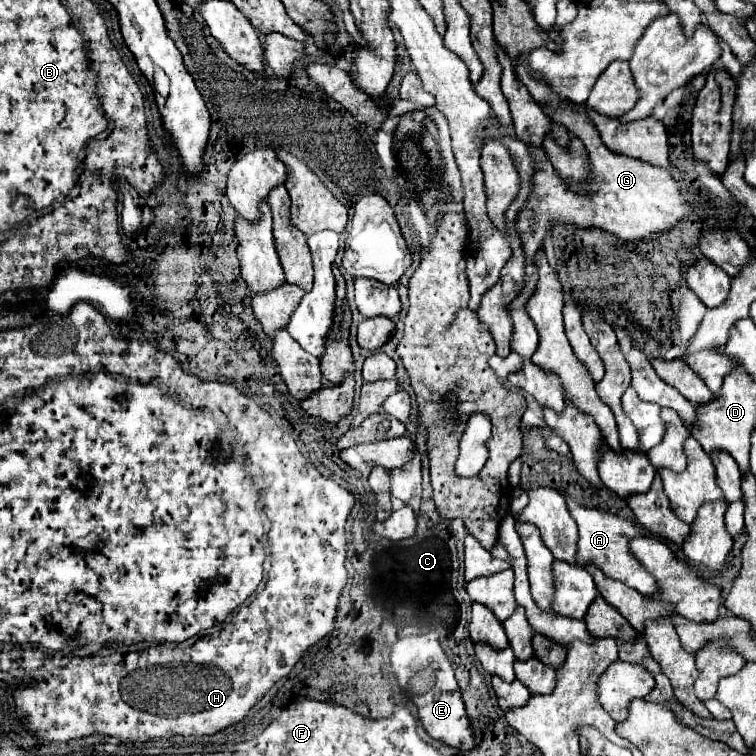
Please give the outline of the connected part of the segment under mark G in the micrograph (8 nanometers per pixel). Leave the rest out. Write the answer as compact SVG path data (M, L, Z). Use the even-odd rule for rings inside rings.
M559 107L553 109L549 117L557 119L567 127L569 133L577 135L587 153L589 153L589 171L591 171L591 183L583 187L581 191L573 189L567 179L563 179L551 165L547 153L543 147L527 147L529 155L533 157L535 171L533 171L533 191L525 205L521 207L517 215L517 231L521 237L521 247L525 253L525 277L523 277L523 289L521 293L509 303L509 315L513 321L513 337L511 337L511 349L517 351L523 359L531 359L531 355L537 349L537 329L531 321L531 317L525 311L525 303L529 295L535 291L537 283L537 271L533 265L533 257L543 245L545 233L555 223L575 225L575 227L597 227L603 231L609 231L611 235L623 239L623 241L637 241L637 239L651 239L657 233L669 231L675 223L683 219L691 211L691 207L683 201L681 191L677 189L673 177L663 167L655 167L651 163L645 163L641 159L633 159L627 155L619 155L613 151L607 151L605 143L601 141L601 135L597 127L591 123L591 119L571 107Z

